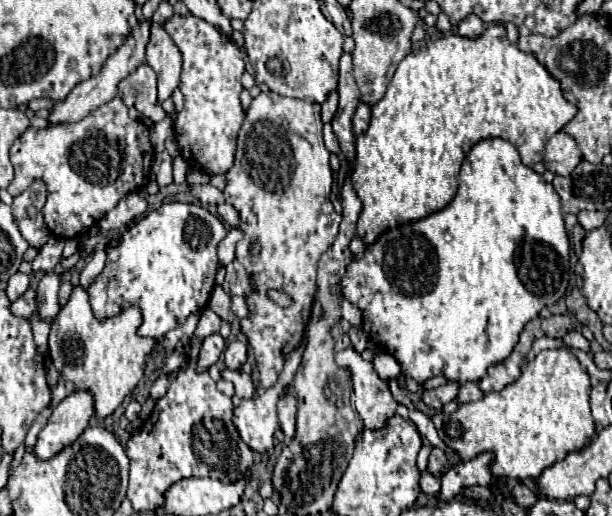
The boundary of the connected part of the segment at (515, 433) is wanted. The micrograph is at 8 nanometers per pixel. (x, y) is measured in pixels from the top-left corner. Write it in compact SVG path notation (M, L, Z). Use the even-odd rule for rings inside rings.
M564 348L542 350L540 354L536 354L532 362L524 366L522 376L514 384L506 386L500 392L486 394L478 402L460 404L460 408L452 414L436 412L434 416L430 416L430 420L434 422L442 442L450 450L454 450L462 462L472 460L482 452L492 452L494 460L490 470L494 476L526 480L526 478L536 478L544 468L552 466L558 460L564 460L570 452L582 450L592 440L596 426L590 414L588 396L590 396L590 378L582 370L576 356Z

